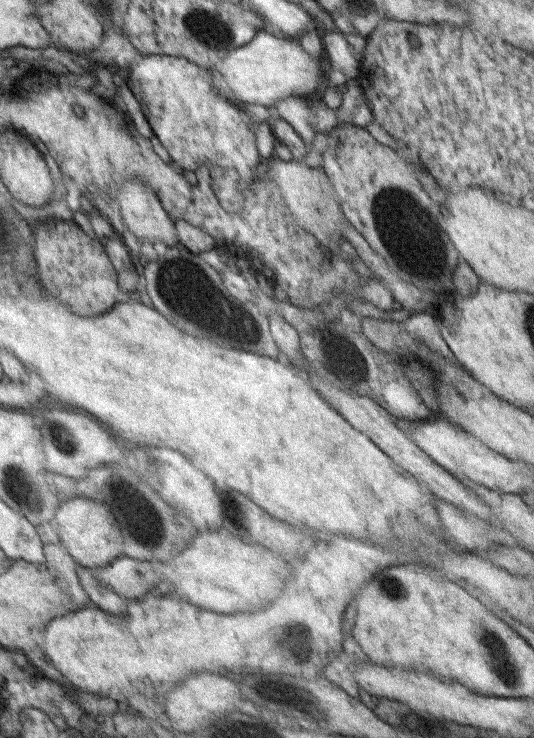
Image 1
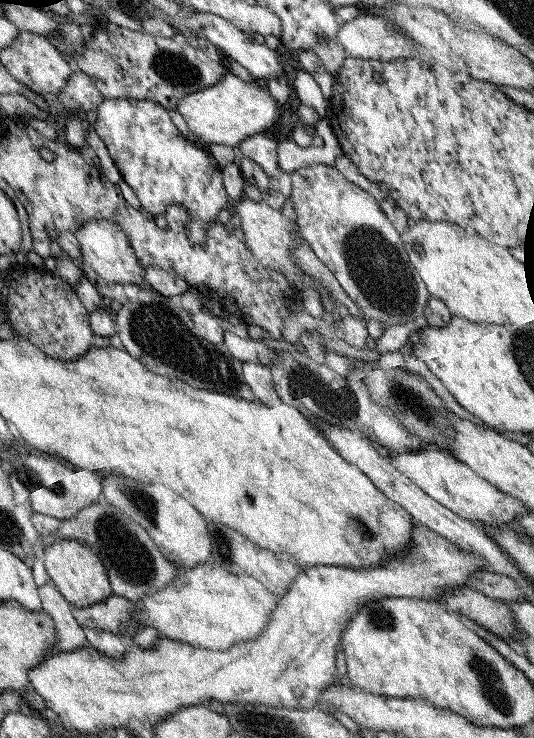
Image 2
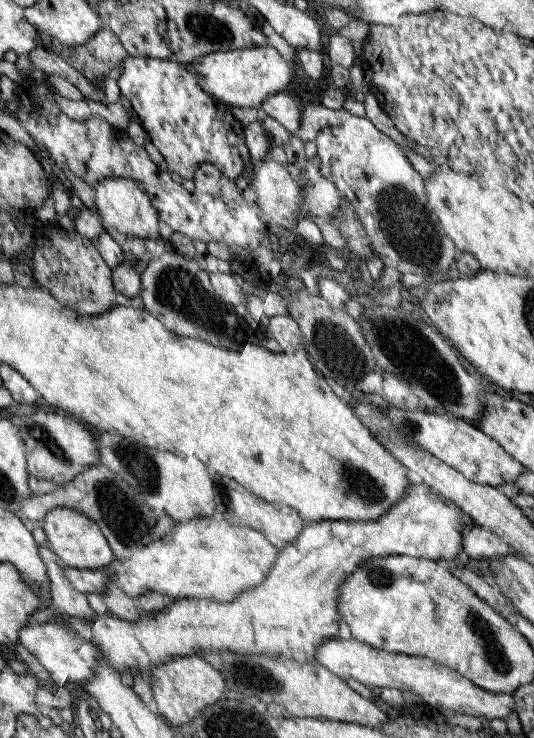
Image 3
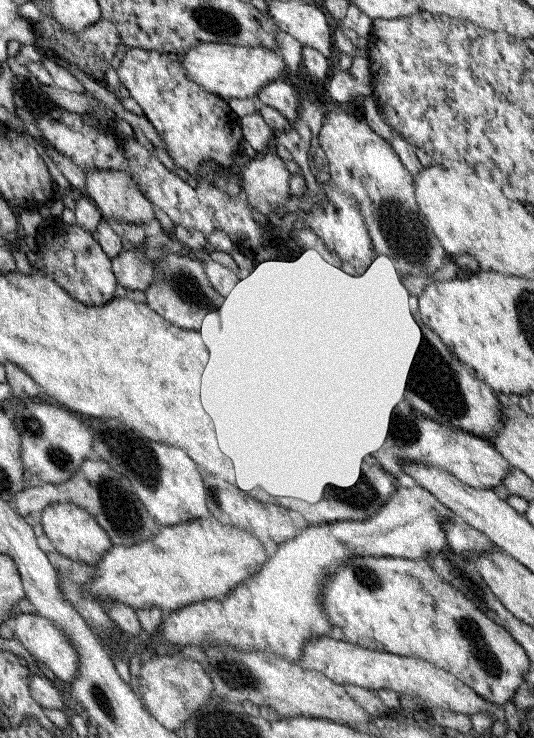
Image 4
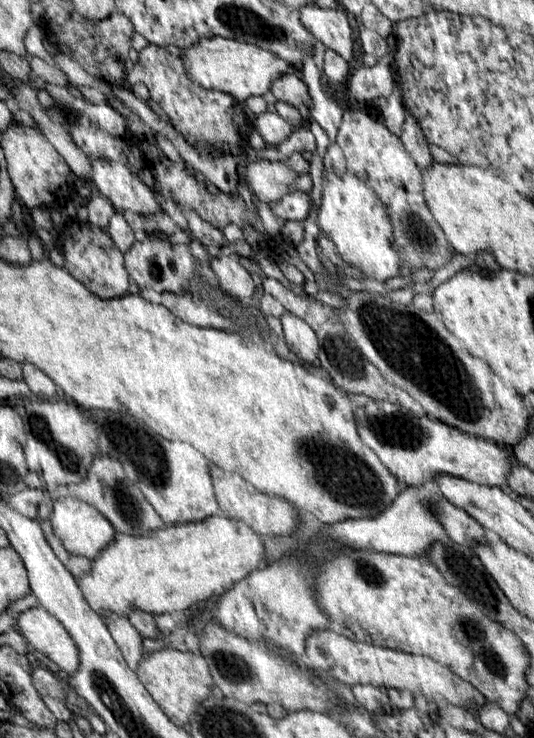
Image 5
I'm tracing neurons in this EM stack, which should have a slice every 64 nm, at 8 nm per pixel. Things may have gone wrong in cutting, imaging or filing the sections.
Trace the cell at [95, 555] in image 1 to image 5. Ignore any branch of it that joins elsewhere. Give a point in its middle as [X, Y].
[84, 532]

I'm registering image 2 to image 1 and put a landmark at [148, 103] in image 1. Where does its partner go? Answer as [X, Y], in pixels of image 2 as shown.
[117, 148]

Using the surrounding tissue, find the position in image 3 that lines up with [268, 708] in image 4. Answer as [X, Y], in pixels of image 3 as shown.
[271, 702]

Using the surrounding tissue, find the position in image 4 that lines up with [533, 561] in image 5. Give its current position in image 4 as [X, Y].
[520, 557]

